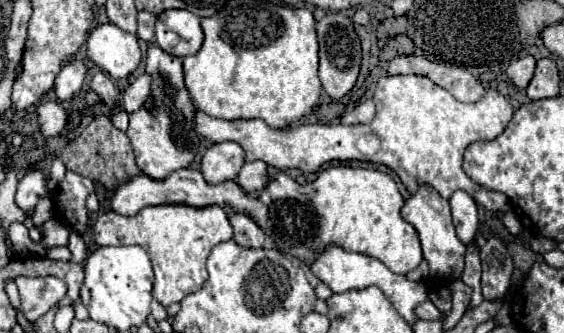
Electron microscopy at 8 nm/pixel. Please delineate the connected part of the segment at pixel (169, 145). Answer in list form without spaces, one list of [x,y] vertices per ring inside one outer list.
[[[150,43],[146,53],[146,73],[152,77],[150,97],[156,99],[156,109],[148,111],[146,107],[140,107],[130,113],[130,127],[126,133],[132,141],[138,167],[154,179],[164,179],[172,171],[188,167],[198,153],[200,135],[194,129],[196,107],[184,85],[180,57],[164,53],[156,43]]]

